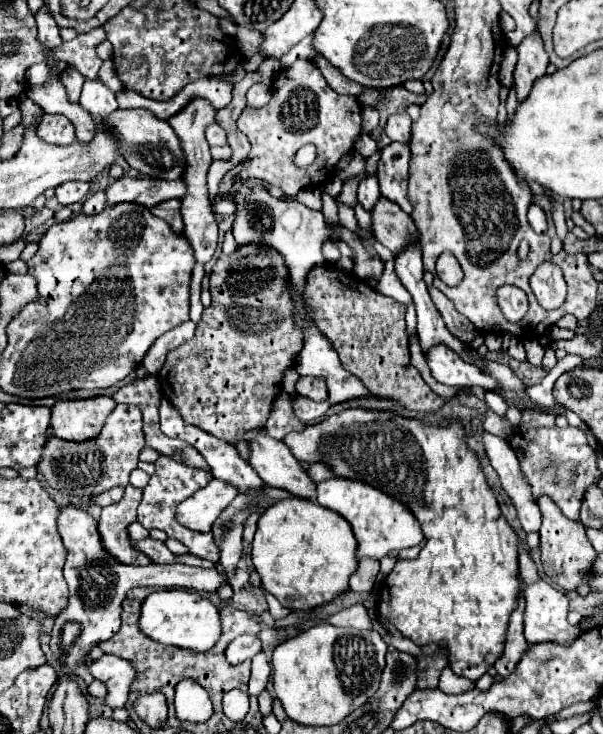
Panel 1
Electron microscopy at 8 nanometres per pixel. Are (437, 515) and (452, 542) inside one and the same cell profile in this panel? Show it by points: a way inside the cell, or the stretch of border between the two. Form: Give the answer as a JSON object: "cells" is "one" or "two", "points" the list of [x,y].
{"cells":"one","points":[[445,530]]}

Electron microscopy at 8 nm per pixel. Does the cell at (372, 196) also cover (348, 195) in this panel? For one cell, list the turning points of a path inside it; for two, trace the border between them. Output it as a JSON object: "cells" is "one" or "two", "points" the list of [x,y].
{"cells":"two","points":[[358,201],[357,188],[359,182],[364,178],[364,176]]}

